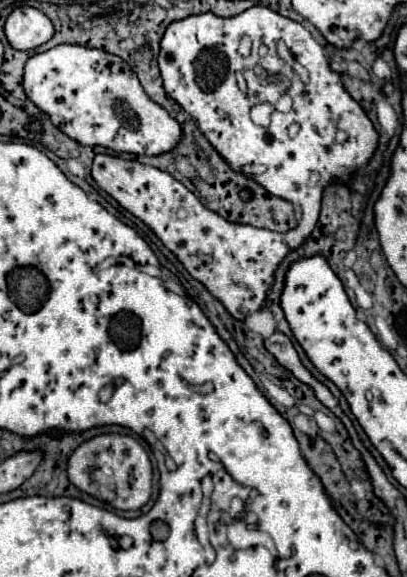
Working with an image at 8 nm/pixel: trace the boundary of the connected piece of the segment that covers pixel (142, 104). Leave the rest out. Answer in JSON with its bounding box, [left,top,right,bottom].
[22,44,180,156]

